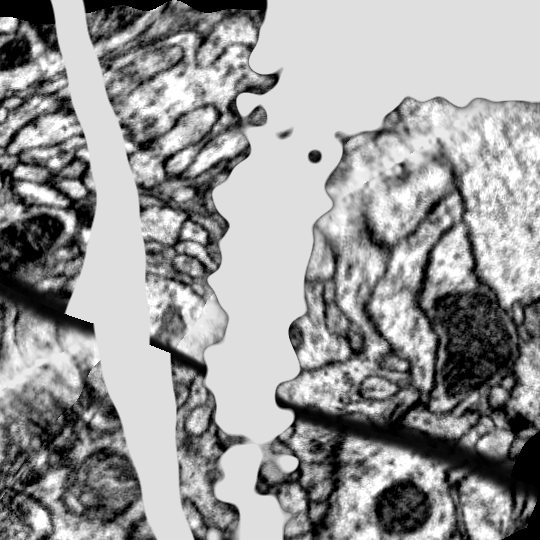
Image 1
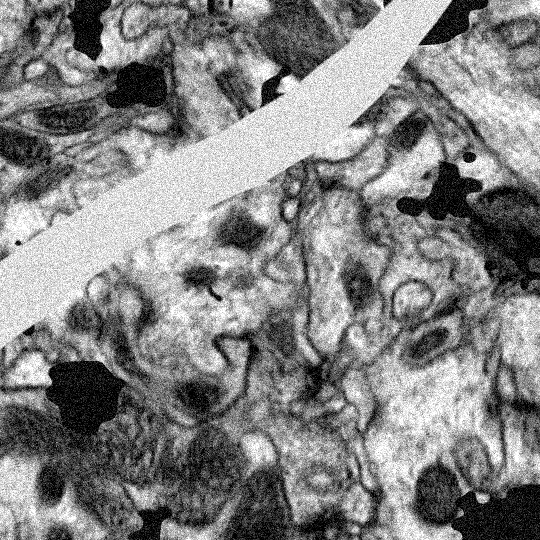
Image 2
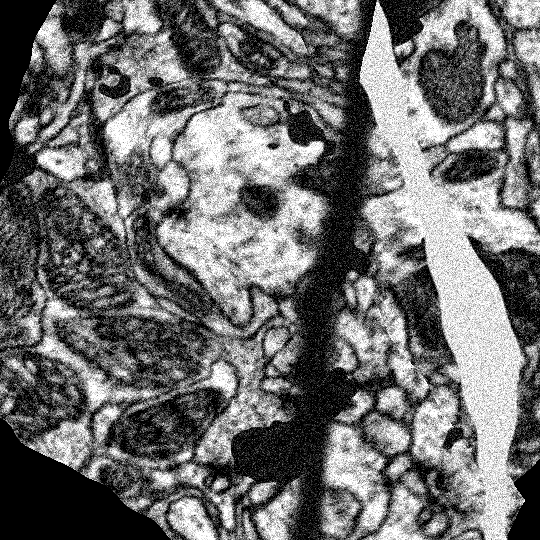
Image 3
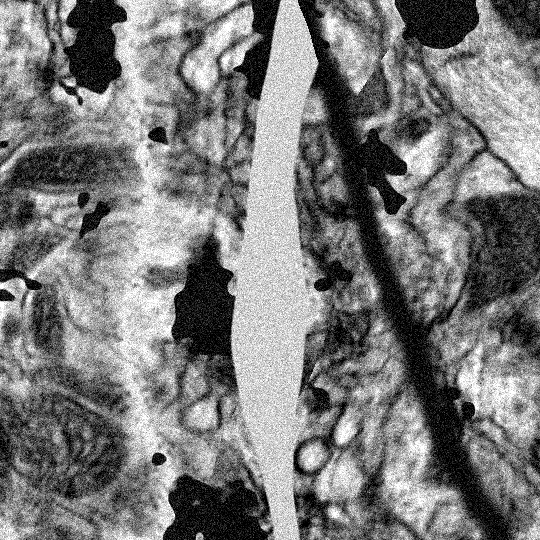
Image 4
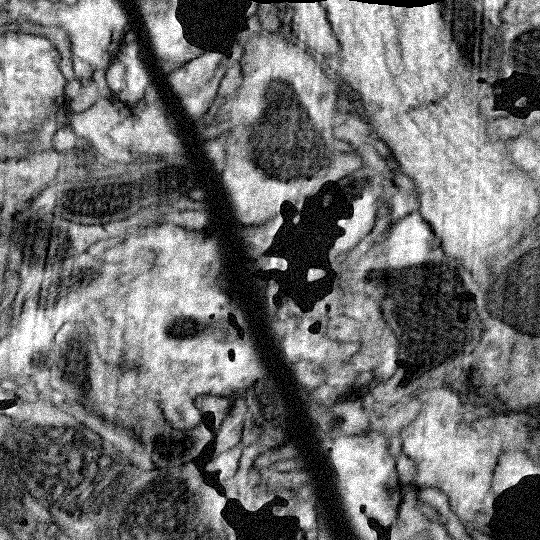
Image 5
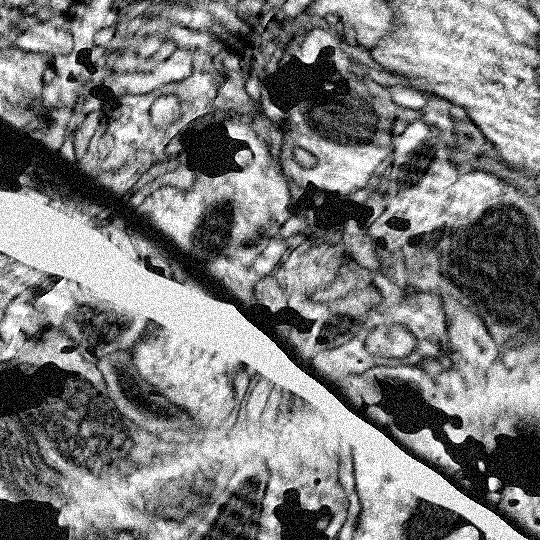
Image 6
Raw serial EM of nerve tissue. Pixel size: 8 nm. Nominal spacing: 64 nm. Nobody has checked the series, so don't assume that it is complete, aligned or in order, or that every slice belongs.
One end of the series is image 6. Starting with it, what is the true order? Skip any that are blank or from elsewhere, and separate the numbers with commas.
6, 3, 2, 5, 4, 1

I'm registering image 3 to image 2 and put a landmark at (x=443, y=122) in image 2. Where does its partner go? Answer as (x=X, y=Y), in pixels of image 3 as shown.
(x=524, y=179)

